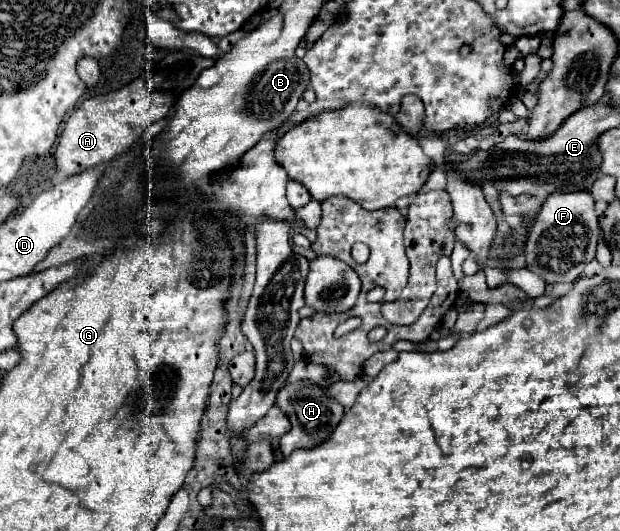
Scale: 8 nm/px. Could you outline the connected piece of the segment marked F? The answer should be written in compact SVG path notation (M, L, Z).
M556 190L544 202L538 218L530 230L526 244L526 268L546 280L546 284L574 282L582 276L584 266L594 260L596 254L596 230L598 214L594 210L594 198L588 190L564 192Z

